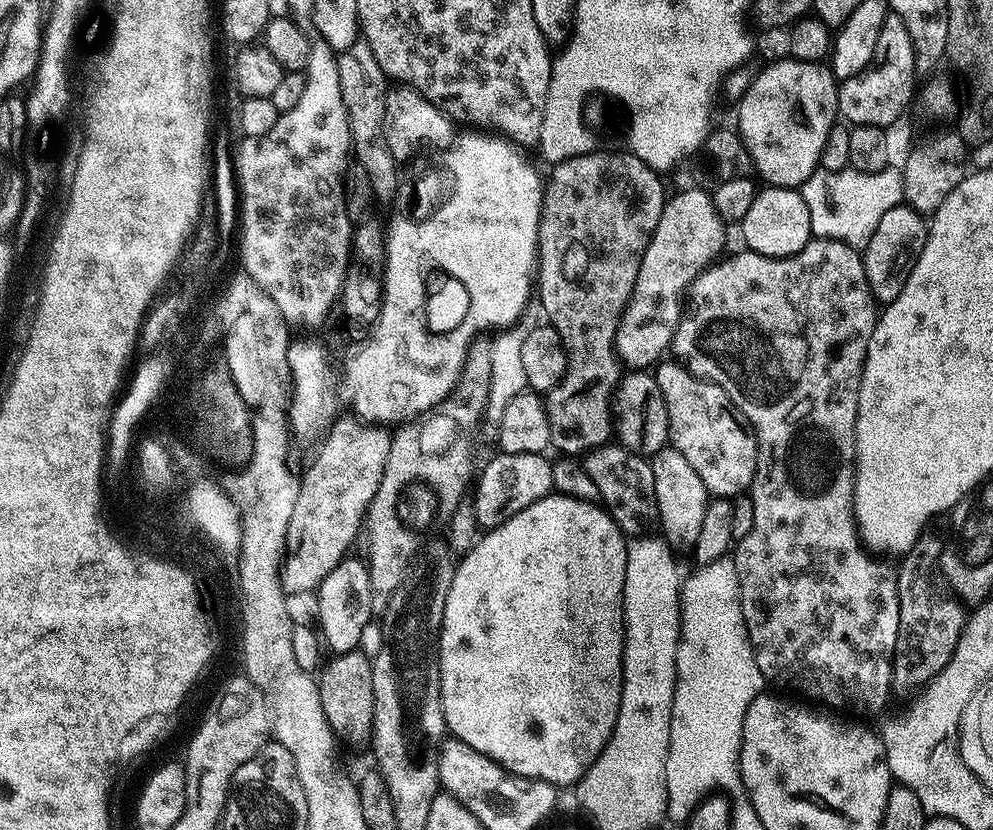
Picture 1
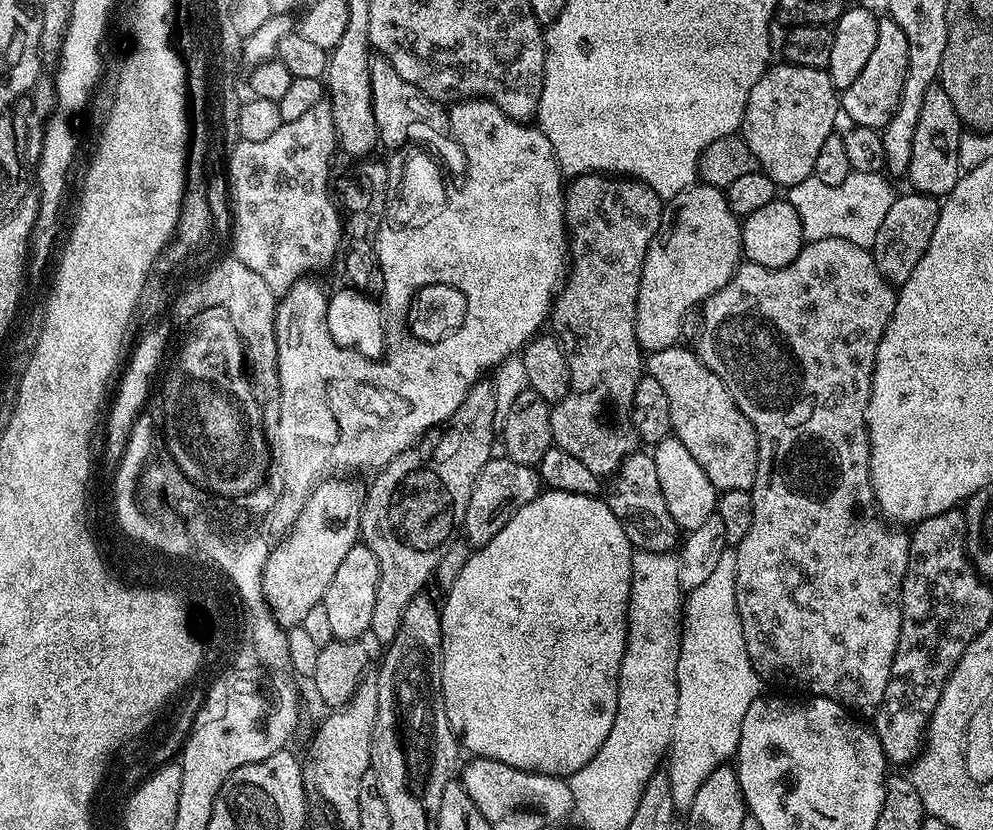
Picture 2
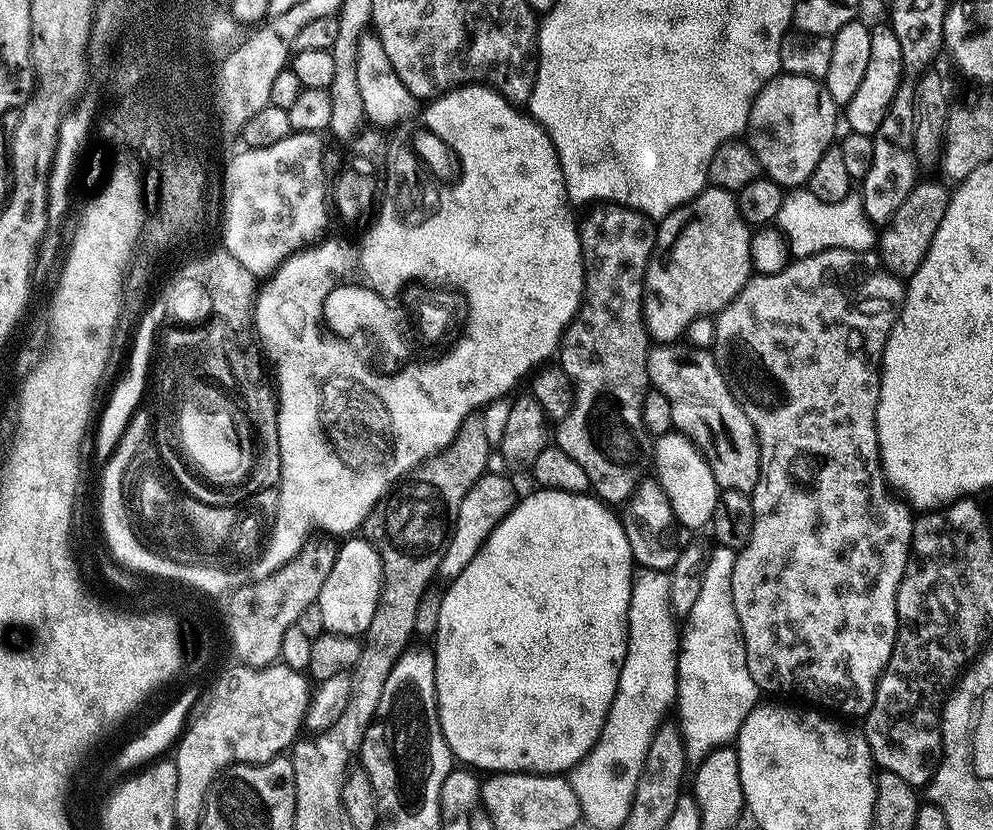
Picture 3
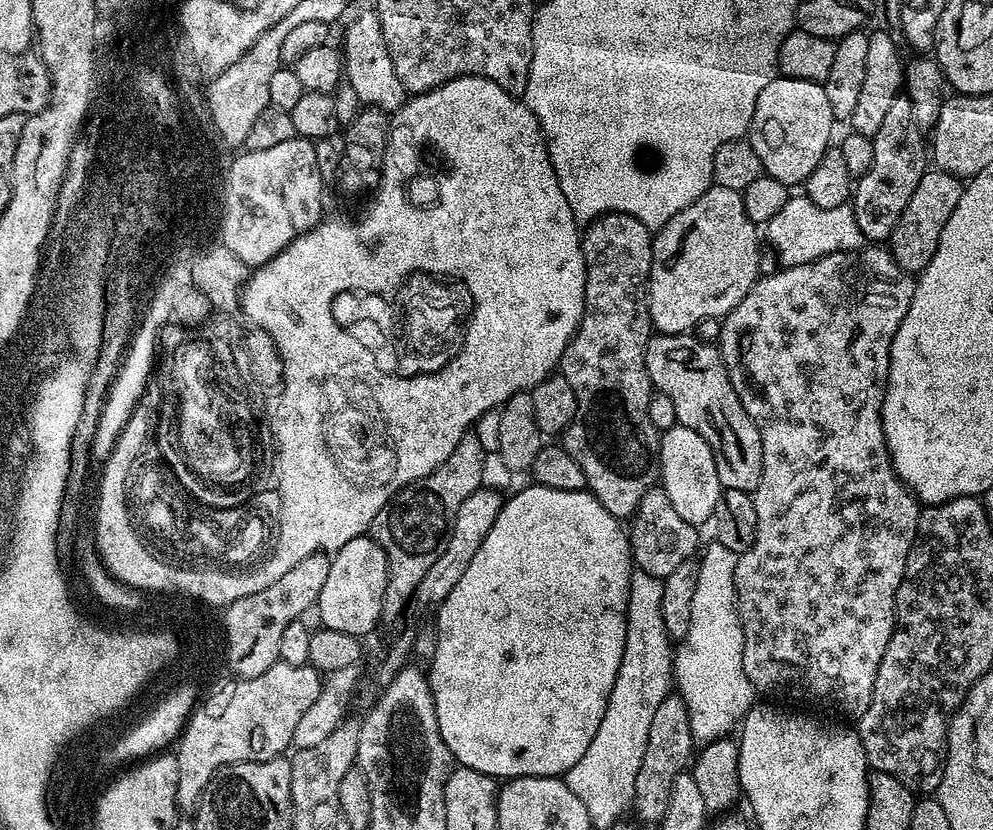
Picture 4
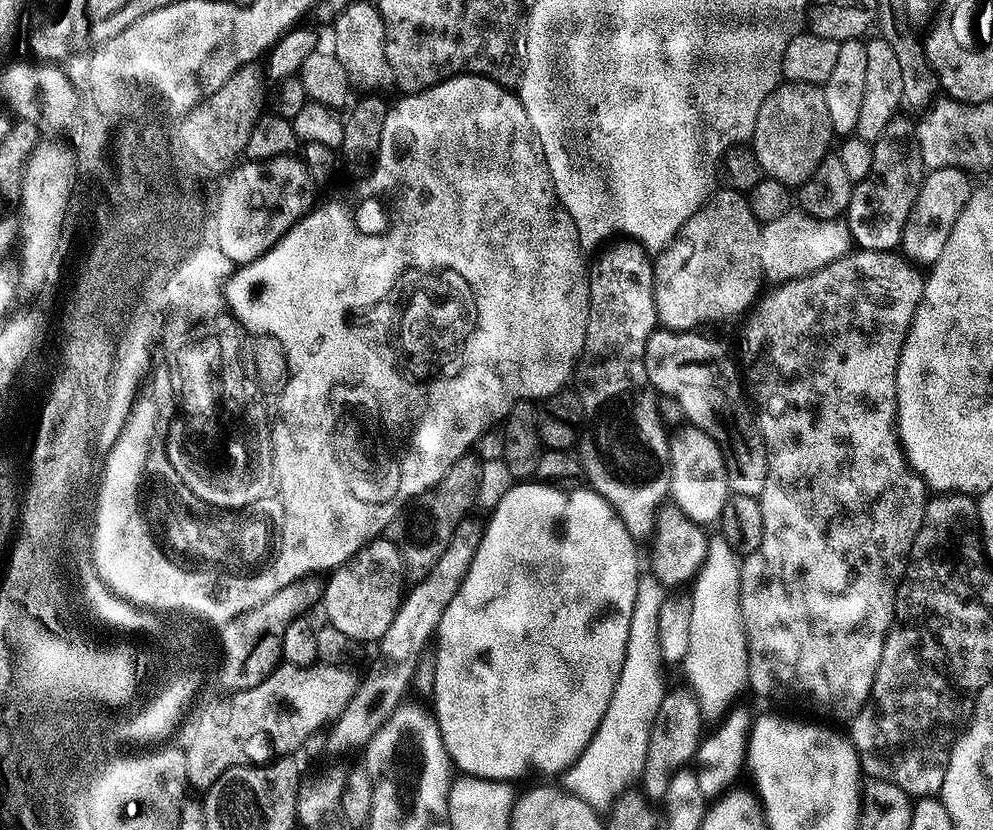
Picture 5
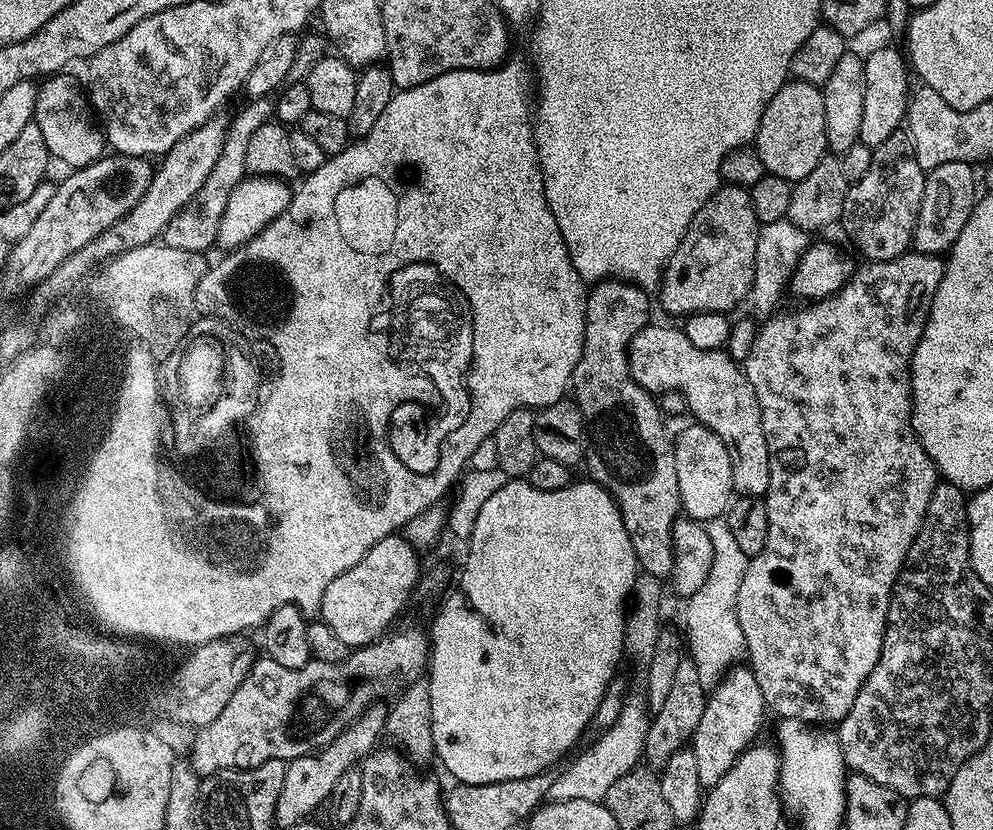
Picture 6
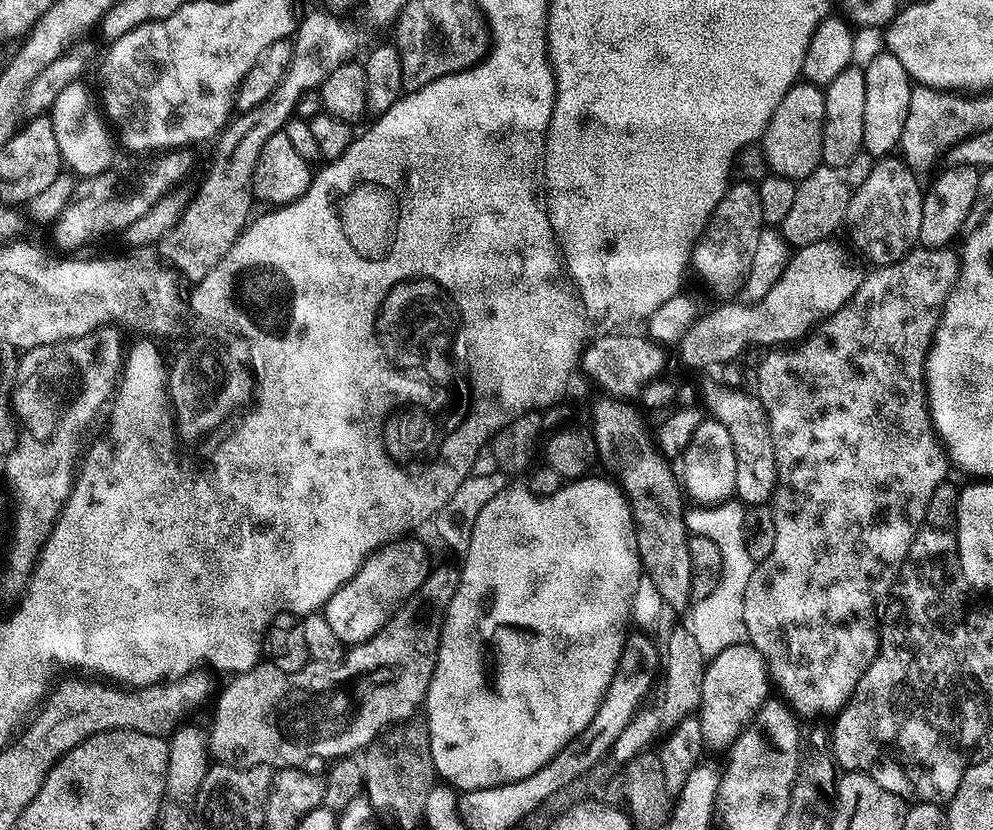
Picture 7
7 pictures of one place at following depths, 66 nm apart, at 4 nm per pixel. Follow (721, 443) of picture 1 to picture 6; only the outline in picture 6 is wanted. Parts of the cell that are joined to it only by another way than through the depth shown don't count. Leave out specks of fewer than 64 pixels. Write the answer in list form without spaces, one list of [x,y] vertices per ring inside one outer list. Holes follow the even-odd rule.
[[[649,323],[628,344],[628,362],[631,376],[646,391],[661,394],[678,391],[684,395],[687,411],[696,416],[699,423],[710,431],[726,446],[732,463],[732,486],[741,497],[763,497],[770,486],[770,458],[768,457],[768,435],[764,432],[760,417],[760,403],[754,394],[754,386],[749,382],[743,367],[727,356],[721,349],[698,349],[679,327],[667,328],[664,324]]]

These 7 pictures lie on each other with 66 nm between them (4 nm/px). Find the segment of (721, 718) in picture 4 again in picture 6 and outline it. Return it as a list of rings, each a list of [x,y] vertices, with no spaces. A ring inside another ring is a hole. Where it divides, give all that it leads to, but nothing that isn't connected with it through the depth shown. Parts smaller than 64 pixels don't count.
[[[715,553],[710,578],[687,601],[688,613],[684,616],[684,624],[688,627],[686,648],[692,651],[690,658],[698,666],[698,676],[705,686],[719,684],[725,673],[745,655],[745,636],[737,614],[737,594],[743,577],[732,576],[732,567],[724,562],[724,556]]]

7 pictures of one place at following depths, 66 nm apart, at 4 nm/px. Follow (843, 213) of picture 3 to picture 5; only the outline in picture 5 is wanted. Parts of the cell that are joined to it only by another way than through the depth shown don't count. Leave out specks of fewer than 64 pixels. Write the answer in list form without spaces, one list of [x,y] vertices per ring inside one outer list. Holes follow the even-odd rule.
[[[791,210],[760,229],[762,270],[769,285],[785,284],[825,268],[853,251],[852,234],[843,219],[819,220],[803,210]]]

